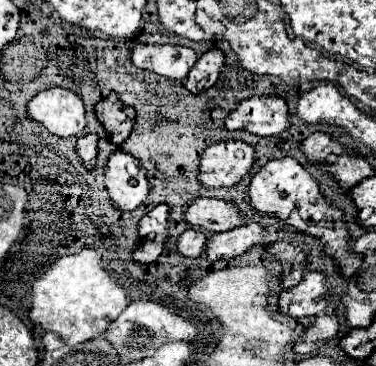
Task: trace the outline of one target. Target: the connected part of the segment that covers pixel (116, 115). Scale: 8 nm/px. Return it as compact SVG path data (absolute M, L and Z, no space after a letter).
M110 94L108 98L102 98L96 106L94 106L94 112L98 116L98 120L102 122L102 128L108 132L108 134L114 134L116 128L130 120L132 116L132 110L130 108L124 108L122 102L116 98L116 94Z

